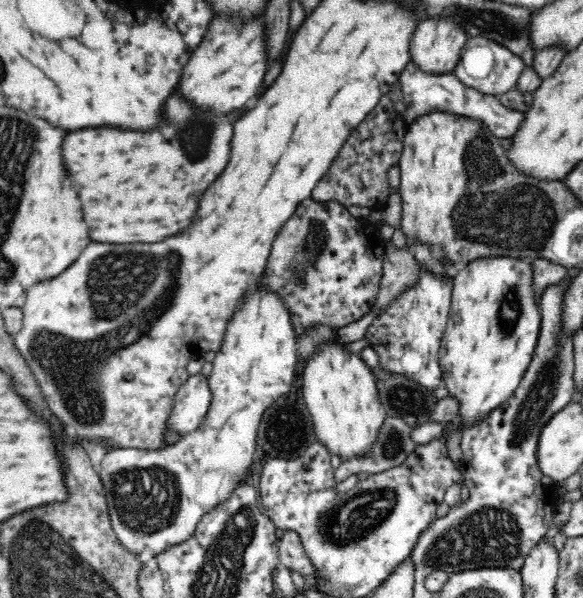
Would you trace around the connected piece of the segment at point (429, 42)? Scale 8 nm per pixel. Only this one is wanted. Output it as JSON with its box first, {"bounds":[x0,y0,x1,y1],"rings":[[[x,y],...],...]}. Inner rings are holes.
{"bounds":[409,18,470,74],"rings":[[[428,18],[418,23],[414,36],[410,40],[409,57],[422,72],[428,74],[448,74],[453,72],[456,64],[460,62],[462,48],[470,38],[468,33],[458,27],[451,18]]]}

